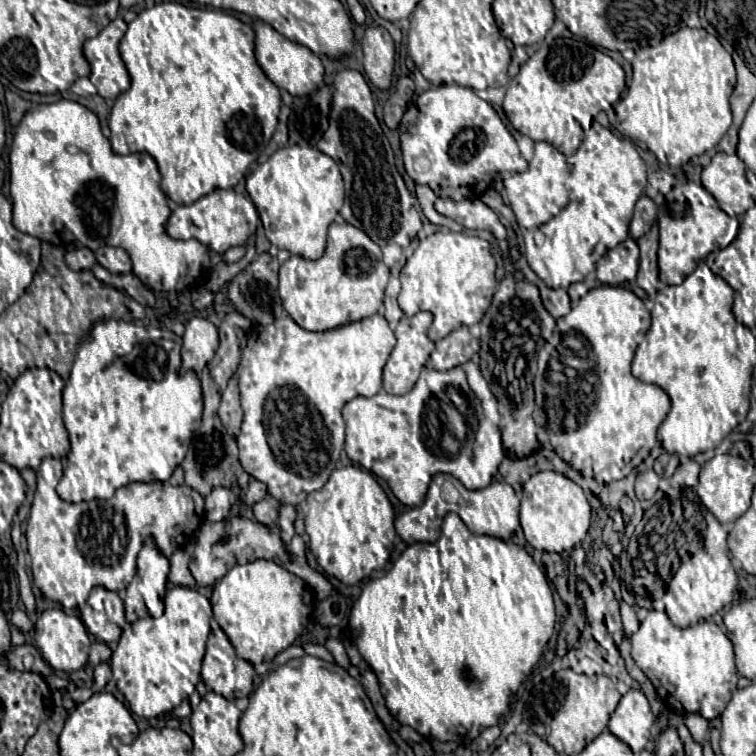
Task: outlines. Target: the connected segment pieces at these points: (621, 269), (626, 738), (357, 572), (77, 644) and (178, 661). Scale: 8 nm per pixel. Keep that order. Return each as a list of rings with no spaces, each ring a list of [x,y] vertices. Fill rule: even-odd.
[[[633,239],[607,251],[597,263],[597,279],[605,285],[621,285],[633,281],[639,267],[639,247]]]
[[[629,689],[621,697],[617,709],[609,719],[609,731],[623,743],[627,743],[635,753],[645,749],[653,725],[655,715],[647,703],[647,697],[643,695],[643,691],[635,689]]]
[[[356,465],[335,469],[325,487],[307,497],[305,533],[311,539],[309,549],[328,576],[355,585],[387,563],[395,539],[395,513],[389,507],[391,503],[375,477]]]
[[[45,609],[37,623],[35,623],[35,643],[43,655],[43,659],[57,671],[63,675],[69,675],[73,671],[79,671],[85,667],[87,657],[89,657],[89,635],[85,625],[81,623],[79,617],[71,617],[67,613],[63,613],[61,609]]]
[[[171,587],[163,601],[161,617],[145,617],[123,629],[119,645],[111,657],[111,671],[119,691],[125,695],[131,711],[147,719],[175,709],[195,691],[205,643],[211,631],[209,601],[199,591],[189,587]]]

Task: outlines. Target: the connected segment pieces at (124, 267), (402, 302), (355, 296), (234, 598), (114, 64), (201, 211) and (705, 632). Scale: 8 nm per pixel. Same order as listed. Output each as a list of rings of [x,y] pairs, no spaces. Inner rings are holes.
[[[99,247],[95,257],[109,273],[131,273],[131,259],[121,247]]]
[[[437,231],[419,243],[401,269],[399,307],[405,315],[431,311],[435,319],[433,327],[429,327],[429,339],[439,341],[461,325],[479,323],[491,303],[485,293],[493,291],[495,285],[495,259],[489,241],[477,235]]]
[[[331,223],[327,249],[321,259],[305,261],[299,255],[291,255],[281,265],[279,295],[285,311],[299,327],[307,331],[331,331],[375,315],[383,303],[387,281],[389,269],[381,261],[379,245],[349,223]]]
[[[257,559],[235,565],[215,583],[211,595],[213,617],[229,637],[237,655],[253,665],[271,661],[297,641],[309,621],[311,591],[303,579],[289,573],[275,561]]]
[[[123,19],[111,21],[97,37],[87,39],[83,45],[85,59],[91,65],[89,79],[105,99],[115,99],[129,89],[129,73],[119,55],[119,41],[127,29],[121,21]]]
[[[217,189],[191,205],[175,207],[167,223],[167,233],[173,239],[197,239],[209,249],[225,253],[229,247],[245,245],[245,241],[255,233],[259,223],[259,214],[249,196],[236,193],[233,189]]]
[[[649,611],[637,633],[631,635],[631,655],[655,685],[669,709],[679,713],[701,713],[705,719],[719,717],[737,689],[733,645],[727,635],[709,621],[679,629],[661,611]]]

